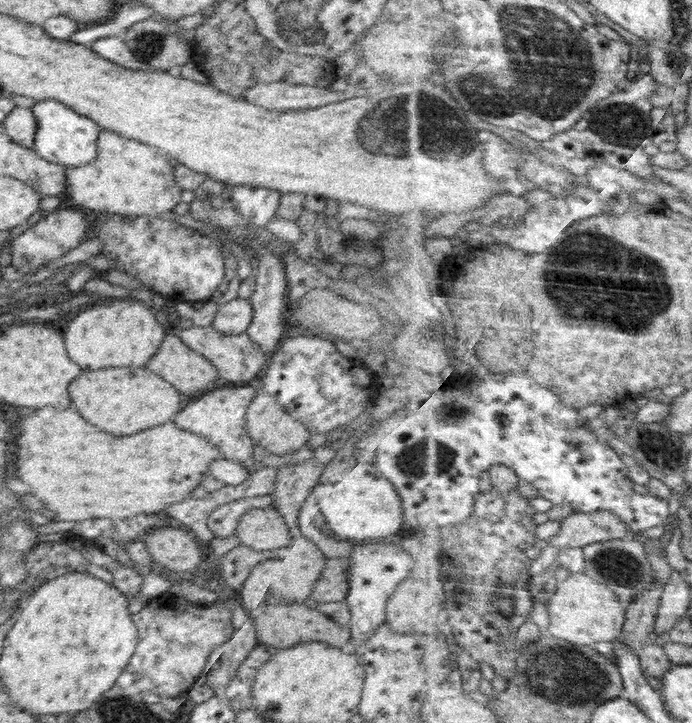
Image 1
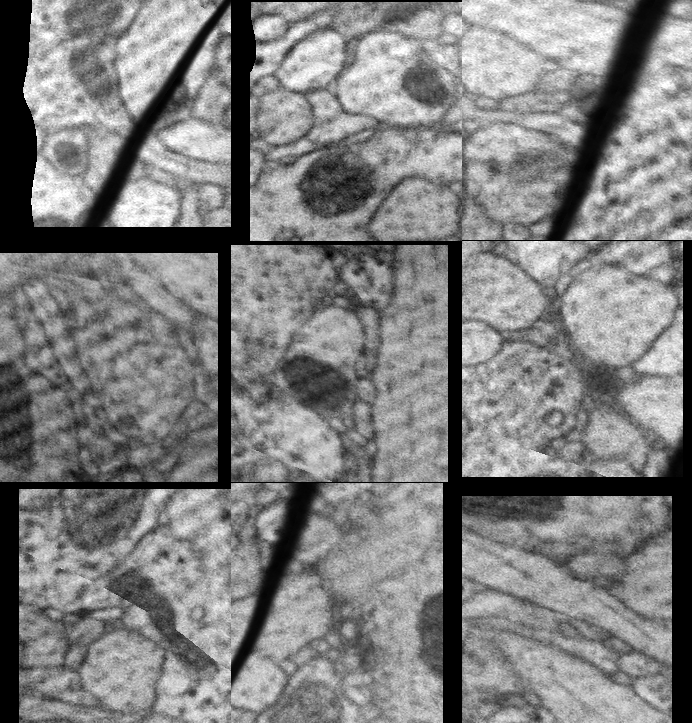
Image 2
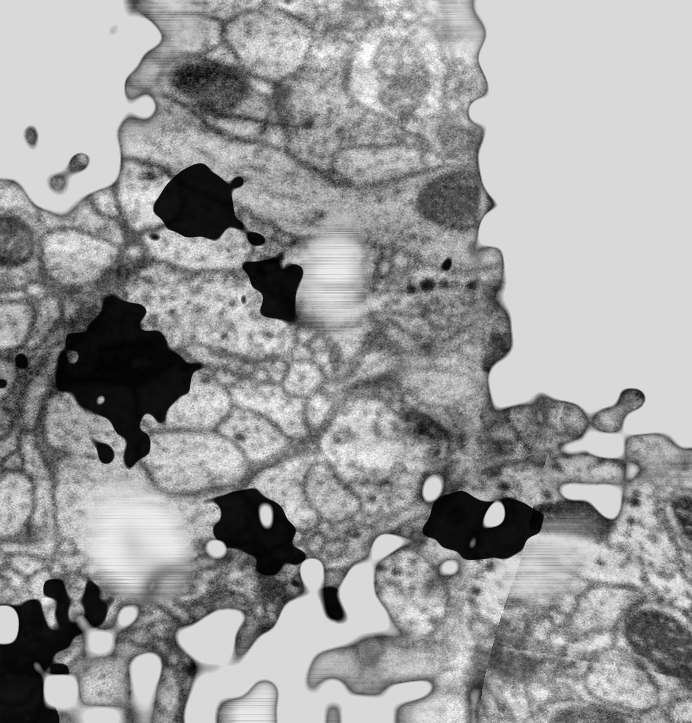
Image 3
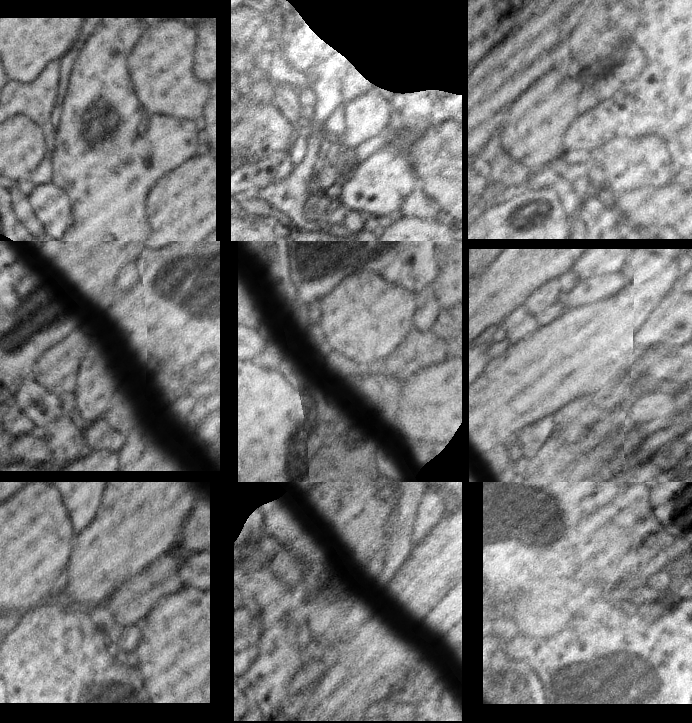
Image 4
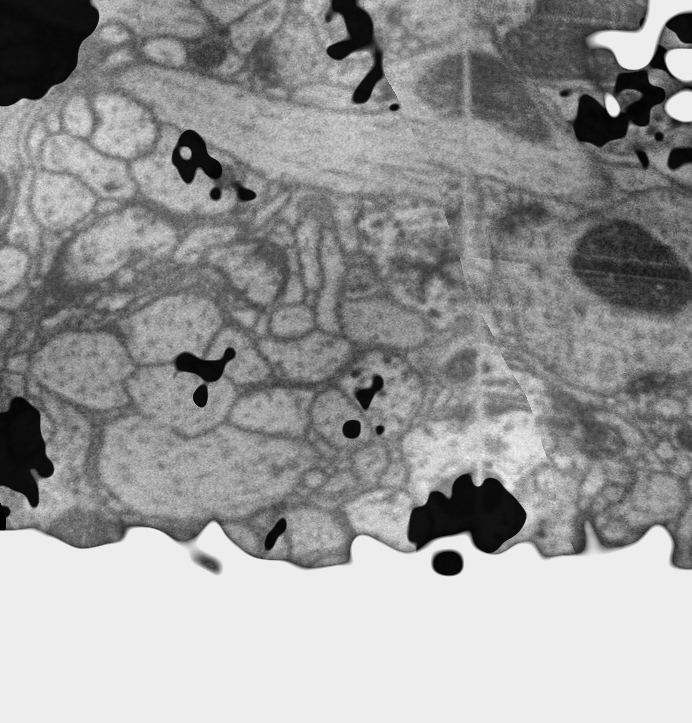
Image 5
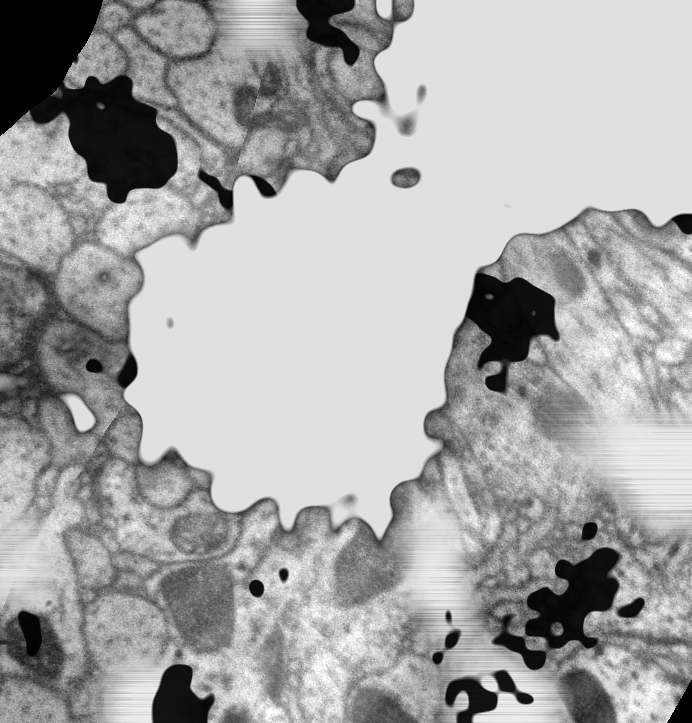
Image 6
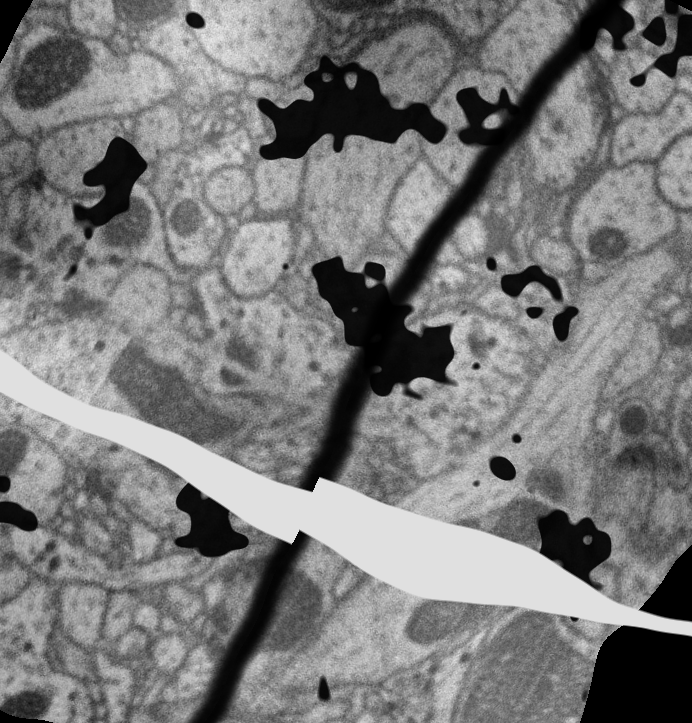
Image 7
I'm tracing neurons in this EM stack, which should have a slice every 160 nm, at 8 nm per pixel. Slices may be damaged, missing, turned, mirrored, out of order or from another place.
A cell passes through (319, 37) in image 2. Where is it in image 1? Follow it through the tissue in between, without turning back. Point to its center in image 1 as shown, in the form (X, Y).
(63, 137)

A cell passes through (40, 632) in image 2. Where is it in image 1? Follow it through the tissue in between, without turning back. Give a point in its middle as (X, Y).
(279, 626)

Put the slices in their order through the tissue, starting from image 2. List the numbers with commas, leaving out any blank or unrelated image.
2, 4, 6, 7, 5, 1, 3

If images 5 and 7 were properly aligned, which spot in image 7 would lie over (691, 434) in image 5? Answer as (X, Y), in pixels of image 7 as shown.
(136, 648)

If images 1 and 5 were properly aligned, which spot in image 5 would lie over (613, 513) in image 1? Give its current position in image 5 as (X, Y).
(645, 501)

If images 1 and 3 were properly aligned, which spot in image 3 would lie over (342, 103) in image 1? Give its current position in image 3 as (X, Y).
(414, 168)

